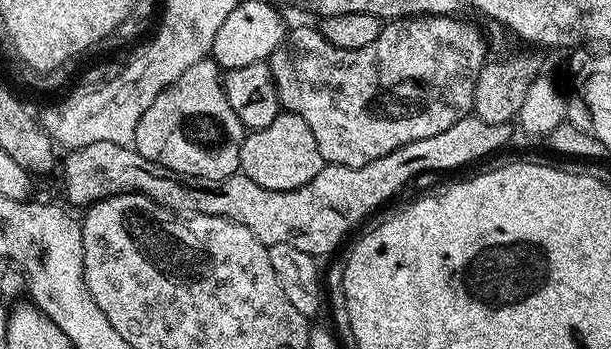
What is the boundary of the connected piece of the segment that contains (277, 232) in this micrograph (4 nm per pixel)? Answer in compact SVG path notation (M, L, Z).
M468 114L463 116L461 119L458 119L452 126L449 126L449 129L441 131L440 134L433 134L430 138L421 138L417 139L416 142L406 143L403 148L398 148L393 150L389 154L385 154L381 158L377 158L373 162L369 162L365 166L345 166L344 164L328 164L324 163L321 174L317 174L317 178L313 178L313 182L309 182L305 186L301 186L297 190L289 190L288 192L282 192L281 190L265 190L265 186L257 186L257 182L253 182L247 176L242 174L236 174L225 178L224 180L199 180L195 176L186 176L180 172L174 172L169 170L165 166L161 166L157 162L149 162L149 158L145 158L141 155L140 152L136 152L134 147L128 145L118 145L116 142L94 142L90 143L89 146L81 146L80 148L72 148L66 153L67 157L62 157L61 168L63 164L63 192L72 200L75 204L83 204L82 206L90 205L92 202L97 200L104 200L106 196L114 196L117 192L141 192L149 197L150 200L156 200L161 206L165 206L169 210L174 212L182 212L184 214L209 214L210 216L220 216L221 218L229 218L233 222L237 222L241 226L245 226L249 230L253 230L255 235L261 243L265 245L273 244L288 244L289 246L297 246L297 250L302 252L307 252L310 256L316 258L322 258L322 256L327 256L367 215L370 214L374 208L379 208L382 206L386 200L391 200L403 187L406 186L407 182L411 181L413 178L421 175L427 174L429 172L445 172L447 170L455 170L461 168L471 162L477 161L479 158L483 158L489 155L491 152L495 151L497 148L501 147L507 140L507 131L508 127L506 125L486 125L482 128L482 125L479 122L479 119L473 114Z

